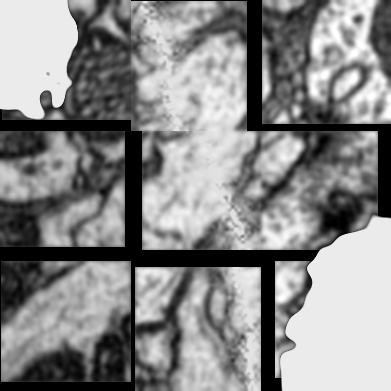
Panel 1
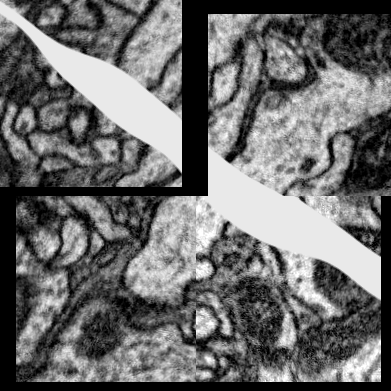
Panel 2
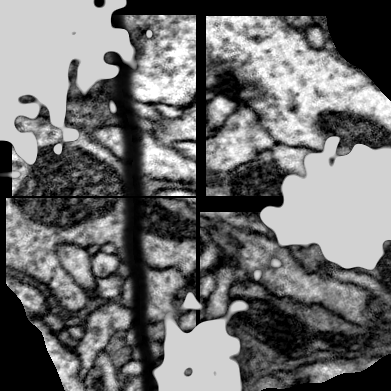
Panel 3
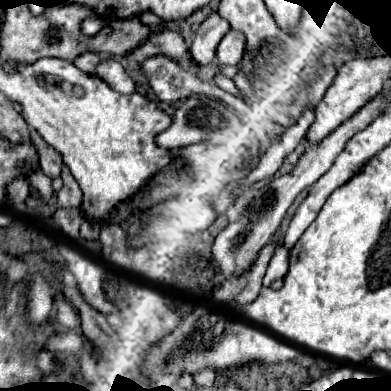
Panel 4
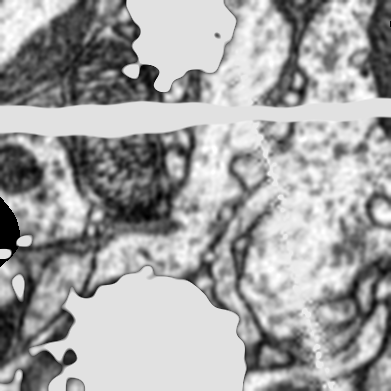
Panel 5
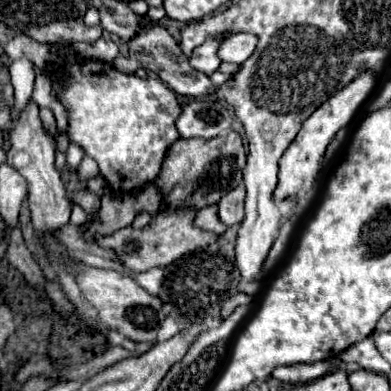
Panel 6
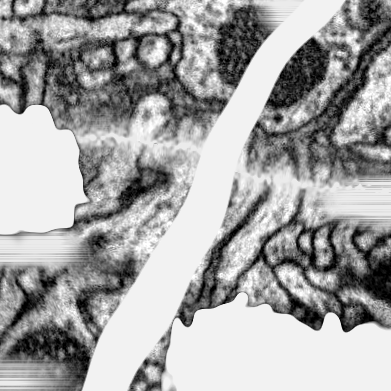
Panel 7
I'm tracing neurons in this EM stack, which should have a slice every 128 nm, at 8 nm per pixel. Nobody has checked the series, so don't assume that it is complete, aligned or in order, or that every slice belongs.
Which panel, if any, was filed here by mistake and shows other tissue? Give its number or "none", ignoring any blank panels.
none

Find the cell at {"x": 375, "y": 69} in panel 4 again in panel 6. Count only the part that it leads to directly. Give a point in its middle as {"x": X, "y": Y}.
{"x": 302, "y": 161}

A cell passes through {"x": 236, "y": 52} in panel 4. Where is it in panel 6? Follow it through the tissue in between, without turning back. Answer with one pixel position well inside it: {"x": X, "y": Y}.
{"x": 236, "y": 49}

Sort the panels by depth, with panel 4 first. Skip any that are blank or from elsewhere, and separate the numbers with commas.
4, 6, 3, 7, 2, 1, 5

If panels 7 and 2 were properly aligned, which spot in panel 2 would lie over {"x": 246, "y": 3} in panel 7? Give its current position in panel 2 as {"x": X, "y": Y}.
{"x": 109, "y": 377}

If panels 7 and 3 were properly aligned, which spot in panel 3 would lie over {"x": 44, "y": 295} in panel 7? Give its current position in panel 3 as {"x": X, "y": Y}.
{"x": 346, "y": 282}

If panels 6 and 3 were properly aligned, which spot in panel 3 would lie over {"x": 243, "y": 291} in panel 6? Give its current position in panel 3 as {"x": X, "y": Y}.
{"x": 252, "y": 147}

